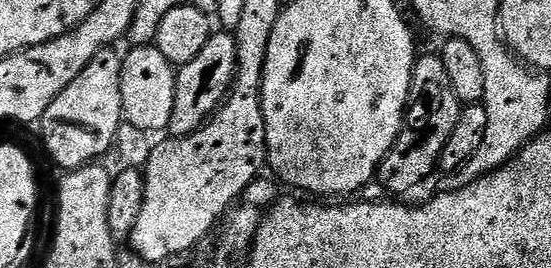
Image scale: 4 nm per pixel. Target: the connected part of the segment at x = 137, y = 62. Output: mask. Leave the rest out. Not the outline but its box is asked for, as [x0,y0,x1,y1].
[121,44,176,135]

